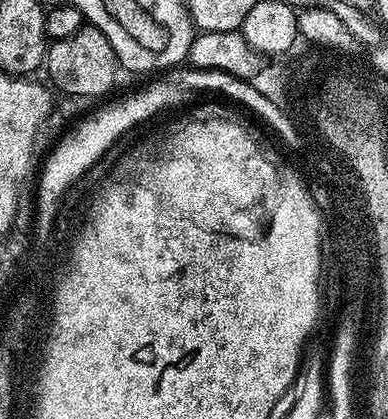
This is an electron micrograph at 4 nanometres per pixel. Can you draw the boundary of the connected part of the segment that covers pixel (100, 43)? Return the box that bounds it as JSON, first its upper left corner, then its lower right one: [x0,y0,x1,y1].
[46,23,117,98]

